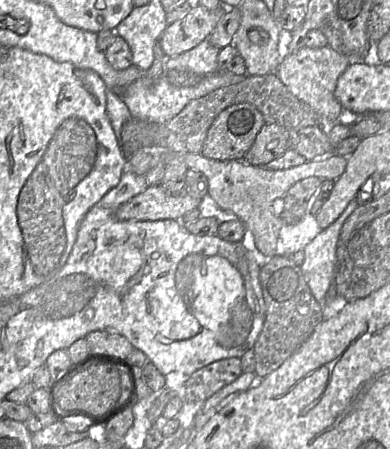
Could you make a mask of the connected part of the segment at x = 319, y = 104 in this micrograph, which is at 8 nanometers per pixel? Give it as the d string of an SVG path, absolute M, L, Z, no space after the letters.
M328 45L321 48L302 47L298 50L289 52L283 59L280 58L280 62L275 70L275 74L296 98L303 101L305 104L309 105L319 115L319 125L316 125L316 126L320 126L321 129L327 134L327 132L330 131L330 129L333 128L338 123L347 121L350 124L351 116L363 115L363 114L346 114L341 104L338 102L338 100L335 98L335 95L334 95L337 80L340 77L340 75L345 71L345 69L349 66L349 64L350 64L350 59L348 58L348 56L344 54L339 54L338 52L330 48Z

